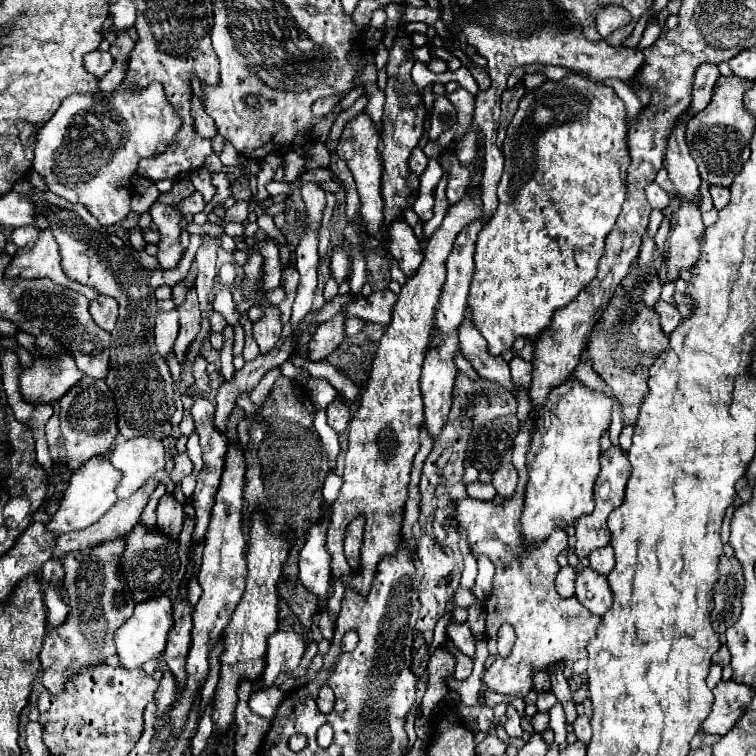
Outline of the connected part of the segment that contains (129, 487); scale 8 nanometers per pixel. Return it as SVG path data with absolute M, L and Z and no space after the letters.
M131 438L113 448L109 462L123 472L123 478L117 486L117 496L129 498L147 482L147 478L163 470L165 448L163 442L155 438Z

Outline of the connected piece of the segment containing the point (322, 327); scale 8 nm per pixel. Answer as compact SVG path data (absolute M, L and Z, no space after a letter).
M339 312L337 316L319 324L319 330L309 342L309 360L325 360L345 340L345 320L347 314Z

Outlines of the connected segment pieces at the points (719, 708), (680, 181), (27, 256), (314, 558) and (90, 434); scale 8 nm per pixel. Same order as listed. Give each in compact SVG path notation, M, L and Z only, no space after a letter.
M721 680L715 690L715 704L711 714L701 726L703 734L717 734L723 736L727 730L733 728L733 724L741 718L741 714L747 710L753 698L751 686L741 686L733 680Z
M677 122L669 134L669 144L665 148L665 168L669 172L669 180L675 184L675 188L687 196L693 198L699 192L699 172L697 164L693 162L689 148L685 144L685 124Z
M49 230L39 234L33 248L17 250L17 254L11 260L11 264L7 266L5 274L7 274L7 278L29 278L29 280L49 278L49 280L57 282L59 286L65 286L65 288L71 288L71 290L83 294L89 300L95 300L99 296L99 292L93 290L91 286L83 286L65 276L65 272L61 270L59 246L57 246L55 238L49 234Z
M325 522L311 524L299 552L299 580L315 596L327 596L331 588L331 556L325 550L325 532Z
M83 378L79 380L59 402L59 420L61 420L61 432L65 440L65 458L71 472L79 470L87 462L87 458L101 458L111 452L111 444L117 430L117 406L113 400L111 390L107 388L105 380L93 380Z

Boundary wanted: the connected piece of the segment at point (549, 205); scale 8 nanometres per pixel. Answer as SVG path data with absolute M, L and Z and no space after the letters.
M571 74L571 76L565 76L563 80L557 80L557 82L547 80L545 84L541 84L533 92L527 92L521 98L519 110L513 116L513 120L507 128L505 142L503 142L505 170L503 170L503 176L501 176L501 182L499 182L499 188L497 188L499 206L497 206L495 214L491 216L491 220L479 232L477 248L475 248L475 274L473 274L473 282L471 282L471 288L469 288L469 308L471 308L473 324L475 324L475 328L479 328L481 336L487 340L489 352L493 356L501 354L503 350L511 350L519 336L537 336L537 334L541 334L549 326L553 312L557 308L567 306L591 282L591 278L595 278L597 262L603 256L605 236L615 226L615 220L621 212L621 206L623 206L625 194L627 194L625 174L627 174L627 168L629 168L629 162L631 162L629 146L627 146L627 132L629 132L629 128L627 128L627 112L625 112L623 100L613 92L613 88L609 88L605 84L589 82L583 76Z

